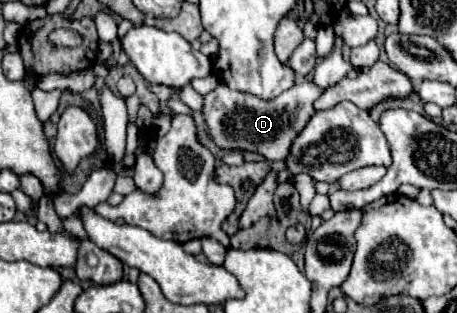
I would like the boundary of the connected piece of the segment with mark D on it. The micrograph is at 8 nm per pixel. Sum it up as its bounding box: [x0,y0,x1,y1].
[202,80,324,160]

